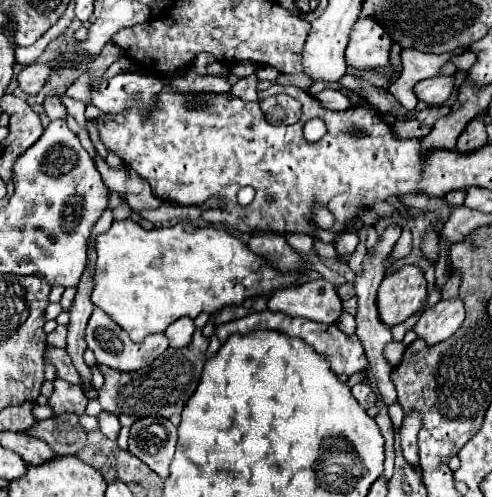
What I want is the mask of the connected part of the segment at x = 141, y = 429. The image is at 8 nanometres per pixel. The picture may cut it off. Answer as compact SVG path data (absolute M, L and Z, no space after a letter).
M148 416L140 418L130 428L128 450L140 458L162 480L170 476L170 462L176 450L178 432L168 418Z

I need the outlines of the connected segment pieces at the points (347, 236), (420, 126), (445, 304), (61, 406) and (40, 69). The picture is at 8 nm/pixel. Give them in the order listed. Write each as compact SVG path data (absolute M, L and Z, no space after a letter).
M346 230L344 234L340 234L340 238L334 244L338 248L338 256L348 256L358 246L358 234L354 230Z
M418 118L402 120L402 122L396 120L392 128L396 130L396 134L400 134L400 138L424 138L430 132L430 126L426 126Z
M456 296L440 300L436 306L428 308L414 326L414 332L428 344L436 344L450 338L458 330L458 326L462 326L462 322L464 322L464 302L460 296Z
M60 378L54 380L54 394L50 396L48 404L52 406L54 414L62 414L62 412L76 412L76 414L84 414L88 398L84 396L80 386L68 384Z
M30 64L30 66L24 66L22 72L18 74L18 86L20 90L26 94L26 96L36 96L42 88L44 88L44 82L50 74L50 68L48 64Z

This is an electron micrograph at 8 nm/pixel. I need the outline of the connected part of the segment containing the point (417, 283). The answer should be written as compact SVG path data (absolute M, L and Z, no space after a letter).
M406 264L384 278L378 290L378 310L384 324L390 328L404 322L408 316L424 310L426 278L420 266Z

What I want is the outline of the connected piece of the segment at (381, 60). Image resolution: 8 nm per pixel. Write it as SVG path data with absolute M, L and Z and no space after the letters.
M364 16L356 22L350 34L346 64L358 70L370 70L370 68L378 70L390 62L390 50L392 50L392 38L388 30L376 18Z

